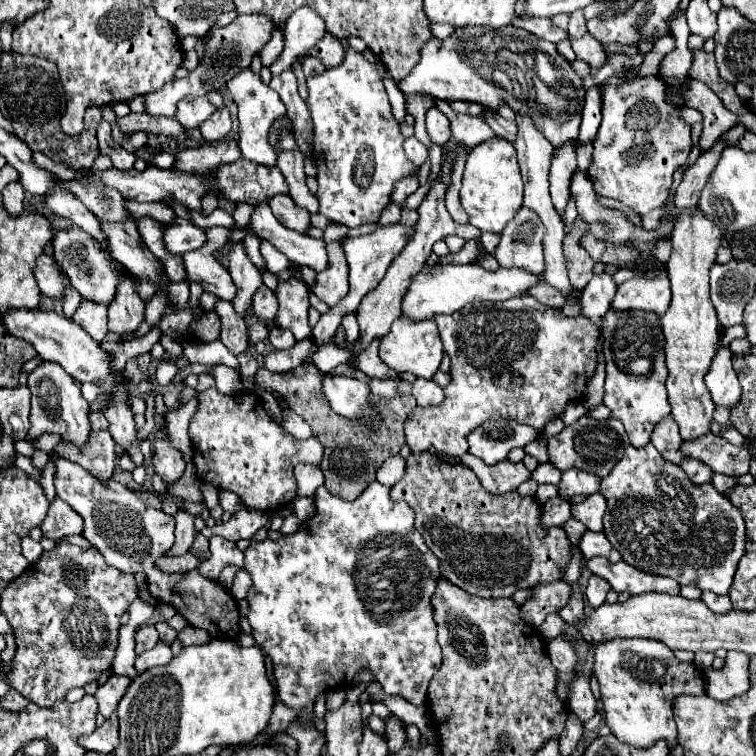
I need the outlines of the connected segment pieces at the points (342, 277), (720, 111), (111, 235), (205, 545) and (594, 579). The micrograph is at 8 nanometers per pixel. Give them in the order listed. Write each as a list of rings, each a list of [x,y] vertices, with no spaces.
[[[337,241],[327,243],[327,253],[329,253],[329,267],[321,273],[317,273],[317,279],[313,283],[313,293],[327,303],[329,307],[337,305],[349,291],[349,281],[347,281],[347,261],[341,251],[341,245]]]
[[[697,79],[687,81],[683,101],[687,107],[699,109],[703,113],[703,133],[699,139],[703,151],[707,151],[725,131],[737,125],[737,115],[725,109],[721,99],[717,99],[717,95]]]
[[[101,221],[101,229],[105,231],[105,237],[109,239],[109,251],[111,255],[123,263],[131,275],[145,277],[153,283],[159,283],[161,287],[167,285],[167,275],[161,269],[159,259],[145,247],[143,249],[143,239],[137,231],[135,221],[125,221],[125,223],[105,223]]]
[[[197,533],[197,535],[195,535],[193,547],[191,547],[189,551],[191,551],[191,553],[195,553],[195,555],[201,555],[203,559],[209,559],[209,557],[211,557],[211,553],[209,553],[209,541],[207,541],[207,537],[203,537],[201,533]]]
[[[591,575],[591,577],[589,577],[587,591],[585,591],[589,605],[601,607],[601,605],[605,603],[605,595],[607,595],[609,591],[611,591],[611,587],[609,587],[609,583],[607,583],[605,579],[599,579],[597,575]]]

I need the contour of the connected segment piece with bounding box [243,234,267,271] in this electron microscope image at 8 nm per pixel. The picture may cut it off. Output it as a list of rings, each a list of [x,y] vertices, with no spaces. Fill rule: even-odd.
[[[249,234],[243,239],[245,251],[253,264],[260,271],[267,271],[264,259],[260,253],[260,238],[256,235]]]

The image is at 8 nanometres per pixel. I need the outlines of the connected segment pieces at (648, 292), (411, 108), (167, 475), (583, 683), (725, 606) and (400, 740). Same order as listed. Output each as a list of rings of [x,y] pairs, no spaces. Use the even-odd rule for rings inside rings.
[[[665,267],[653,269],[653,277],[641,275],[625,281],[613,303],[611,309],[627,311],[627,309],[643,309],[663,315],[671,303],[671,283]]]
[[[409,95],[409,99],[405,99],[405,109],[407,113],[411,113],[415,117],[415,137],[427,147],[431,149],[433,143],[429,139],[429,133],[425,131],[425,113],[433,107],[437,99],[429,99],[429,95]]]
[[[163,427],[155,431],[153,437],[153,465],[155,465],[155,475],[161,477],[167,485],[177,483],[185,471],[185,461],[181,453],[169,445]]]
[[[577,673],[575,681],[571,683],[571,691],[569,691],[569,701],[567,705],[575,711],[575,715],[585,723],[589,721],[595,713],[597,713],[597,703],[595,697],[591,693],[589,687],[589,679],[581,673]]]
[[[703,591],[703,597],[701,597],[705,603],[707,603],[707,607],[711,609],[711,611],[715,611],[715,613],[727,613],[733,605],[731,605],[731,599],[729,599],[729,595],[713,595],[713,593],[709,593],[709,591]]]
[[[395,717],[387,719],[387,743],[389,743],[389,753],[391,755],[399,753],[405,745],[405,731],[403,731],[399,719],[395,719]]]

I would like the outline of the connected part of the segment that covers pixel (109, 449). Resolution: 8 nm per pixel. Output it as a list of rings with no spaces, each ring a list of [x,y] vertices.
[[[91,431],[85,451],[73,445],[57,445],[55,451],[63,459],[73,461],[83,469],[87,469],[89,473],[97,475],[97,479],[111,479],[117,467],[115,447],[117,445],[113,443],[113,437],[109,435],[109,431]]]

